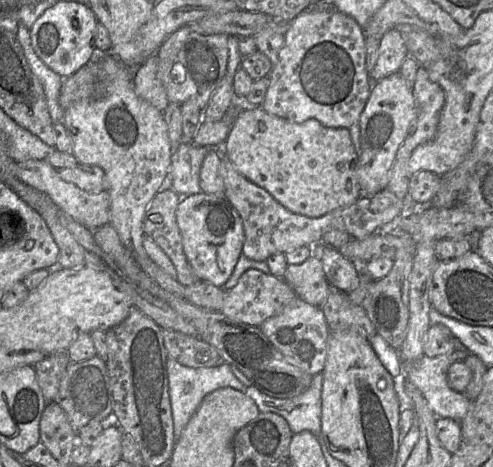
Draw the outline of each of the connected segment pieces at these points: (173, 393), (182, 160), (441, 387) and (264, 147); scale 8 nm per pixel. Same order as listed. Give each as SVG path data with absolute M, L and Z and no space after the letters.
M168 357L166 366L173 419L174 443L207 394L223 387L230 387L245 393L246 387L233 375L230 365L226 362L216 367L191 368L183 366Z
M182 142L172 153L170 165L171 188L182 199L202 192L199 175L202 162L210 147L197 146L193 142Z
M458 342L456 349L450 353L432 358L422 356L416 361L403 363L403 375L405 379L420 390L429 408L438 418L451 418L460 422L472 405L471 400L463 393L451 389L447 382L447 373L450 365L456 361L465 359L468 354L470 352L461 347L461 344Z
M261 106L243 107L237 113L229 135L222 146L223 155L236 171L269 192L273 198L292 213L317 218L346 207L361 196L357 178L358 155L348 128L331 128L310 118L295 123L263 110Z

